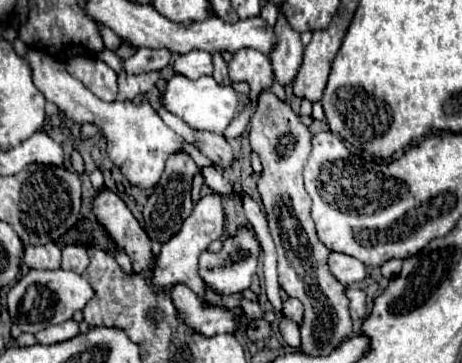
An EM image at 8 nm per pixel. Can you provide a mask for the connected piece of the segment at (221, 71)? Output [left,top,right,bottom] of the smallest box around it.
[212,55,230,85]

